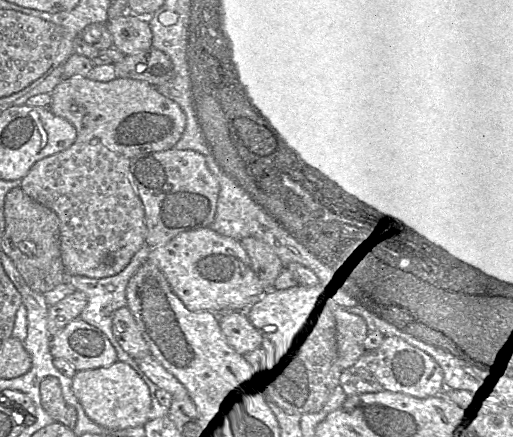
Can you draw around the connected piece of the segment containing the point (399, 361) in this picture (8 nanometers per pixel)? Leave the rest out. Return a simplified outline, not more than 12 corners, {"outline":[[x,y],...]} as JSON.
{"outline":[[398,337],[343,369],[347,397],[442,394],[431,356]]}

